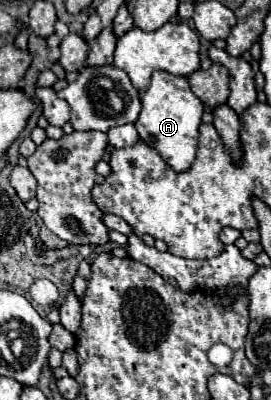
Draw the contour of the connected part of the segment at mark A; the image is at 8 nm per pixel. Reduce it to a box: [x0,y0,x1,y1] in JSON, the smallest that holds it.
[135,70,203,172]

